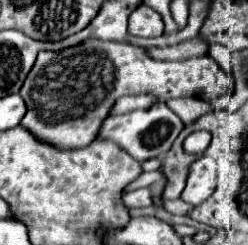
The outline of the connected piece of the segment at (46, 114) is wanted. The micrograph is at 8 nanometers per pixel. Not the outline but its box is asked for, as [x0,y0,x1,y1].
[20,38,232,148]

